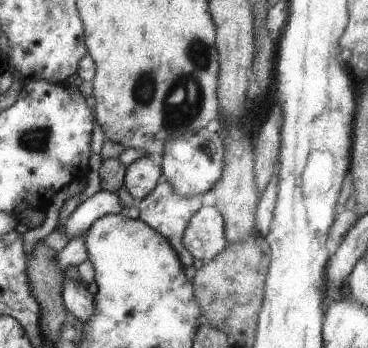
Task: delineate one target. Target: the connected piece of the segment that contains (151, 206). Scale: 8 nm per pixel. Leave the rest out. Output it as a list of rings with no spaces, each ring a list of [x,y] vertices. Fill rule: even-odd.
[[[161,178],[151,190],[151,193],[138,201],[135,207],[139,211],[138,218],[145,223],[145,225],[151,227],[155,233],[160,233],[167,239],[167,243],[169,243],[173,251],[175,251],[179,263],[186,268],[193,263],[193,258],[189,255],[188,251],[185,251],[185,247],[183,247],[183,243],[181,243],[183,229],[185,229],[185,225],[189,223],[189,219],[191,219],[191,216],[199,207],[205,205],[211,206],[213,203],[214,197],[210,191],[205,191],[205,193],[201,193],[201,195],[193,195],[193,197],[177,197],[177,195],[173,193],[173,189],[171,189],[169,183]]]

